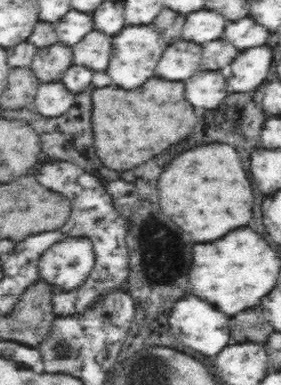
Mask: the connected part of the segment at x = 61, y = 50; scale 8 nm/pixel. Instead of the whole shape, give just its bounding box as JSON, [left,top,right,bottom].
[30,46,73,83]

